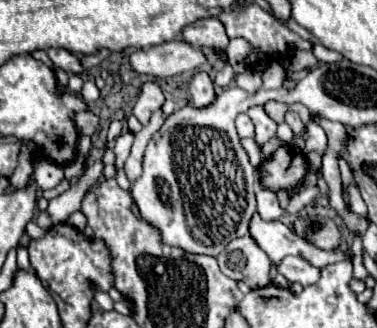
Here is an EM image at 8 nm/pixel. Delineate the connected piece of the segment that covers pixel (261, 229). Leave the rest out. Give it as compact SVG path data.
M260 215L252 217L250 235L256 241L260 241L262 249L272 259L271 281L275 278L280 259L284 259L286 255L300 255L300 257L308 259L308 263L312 263L314 267L324 267L324 265L330 265L330 263L336 263L336 261L350 261L352 259L350 249L324 251L324 249L308 243L306 239L302 239L294 231L290 231L290 227L286 227L284 223L280 223L280 221L264 221L264 219L260 219Z

